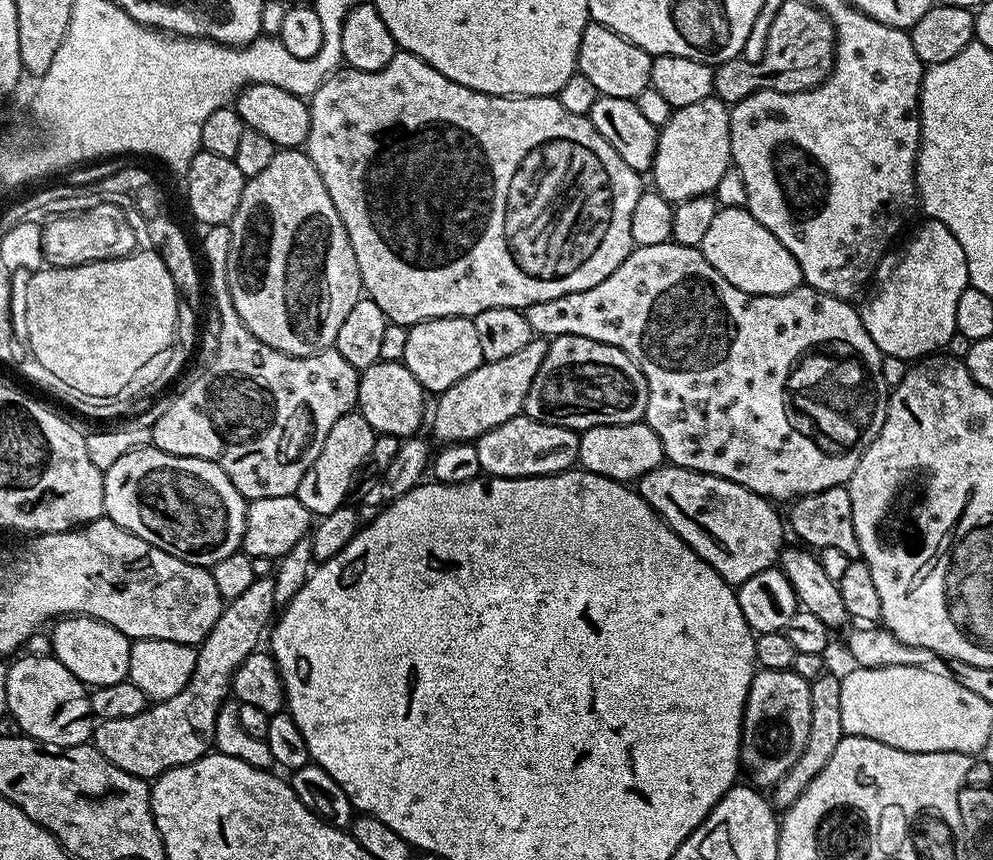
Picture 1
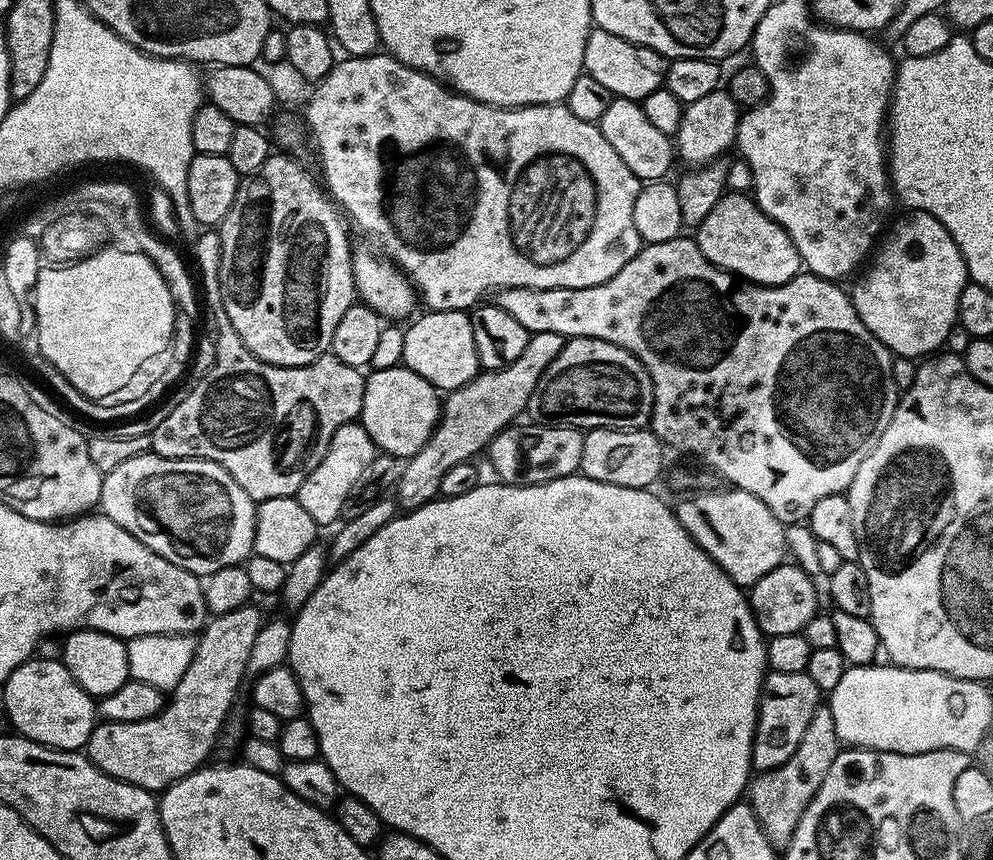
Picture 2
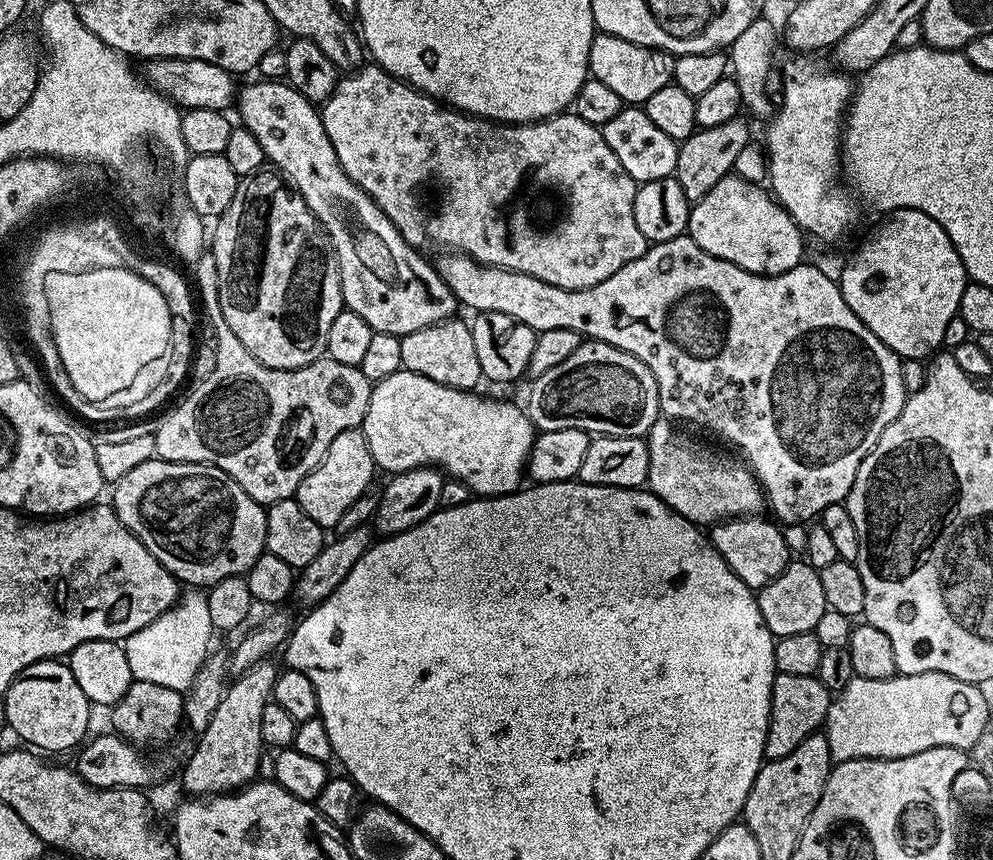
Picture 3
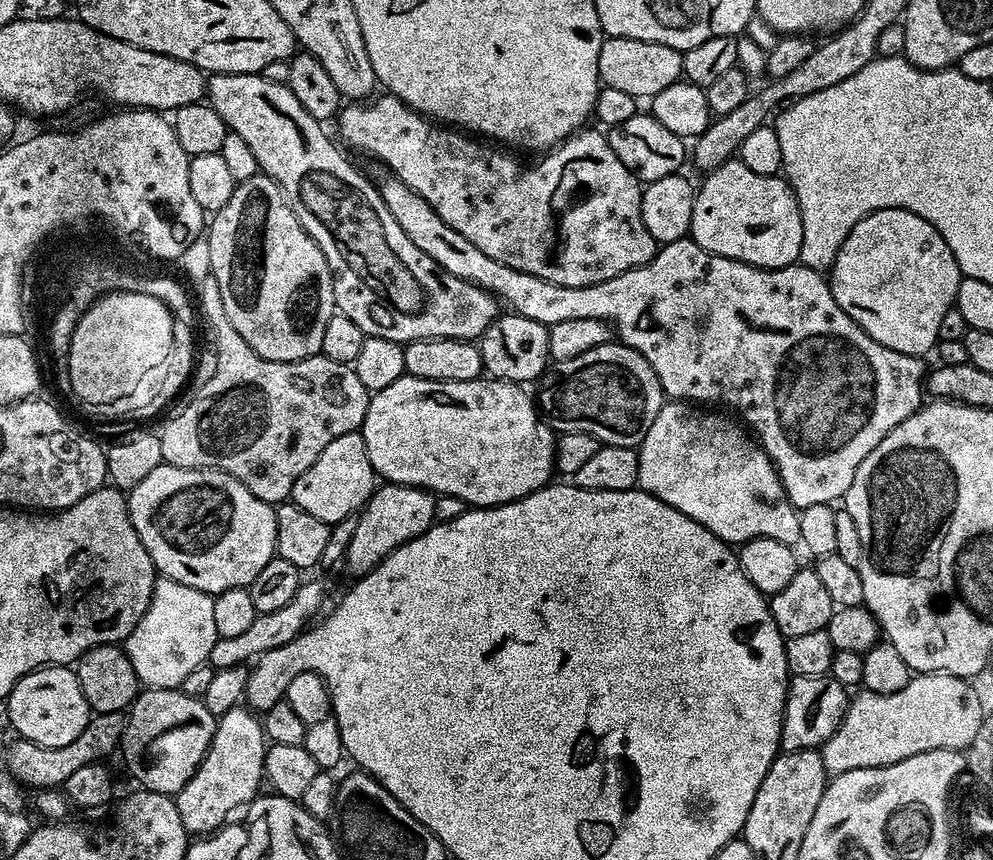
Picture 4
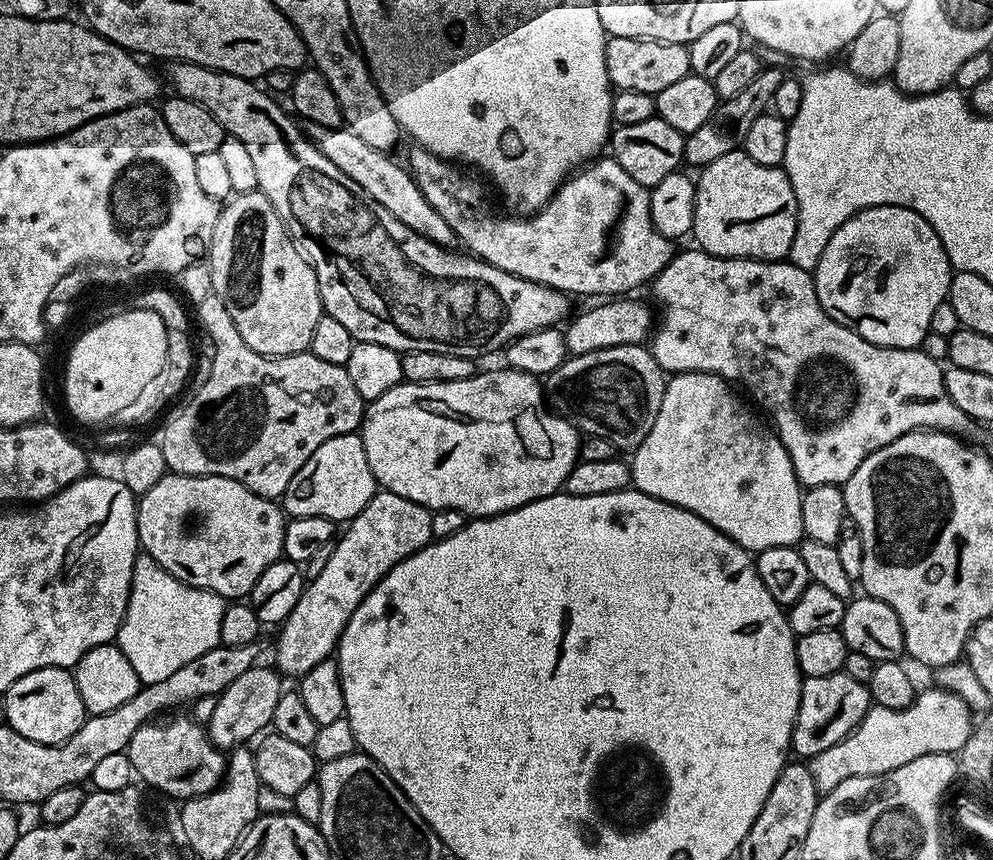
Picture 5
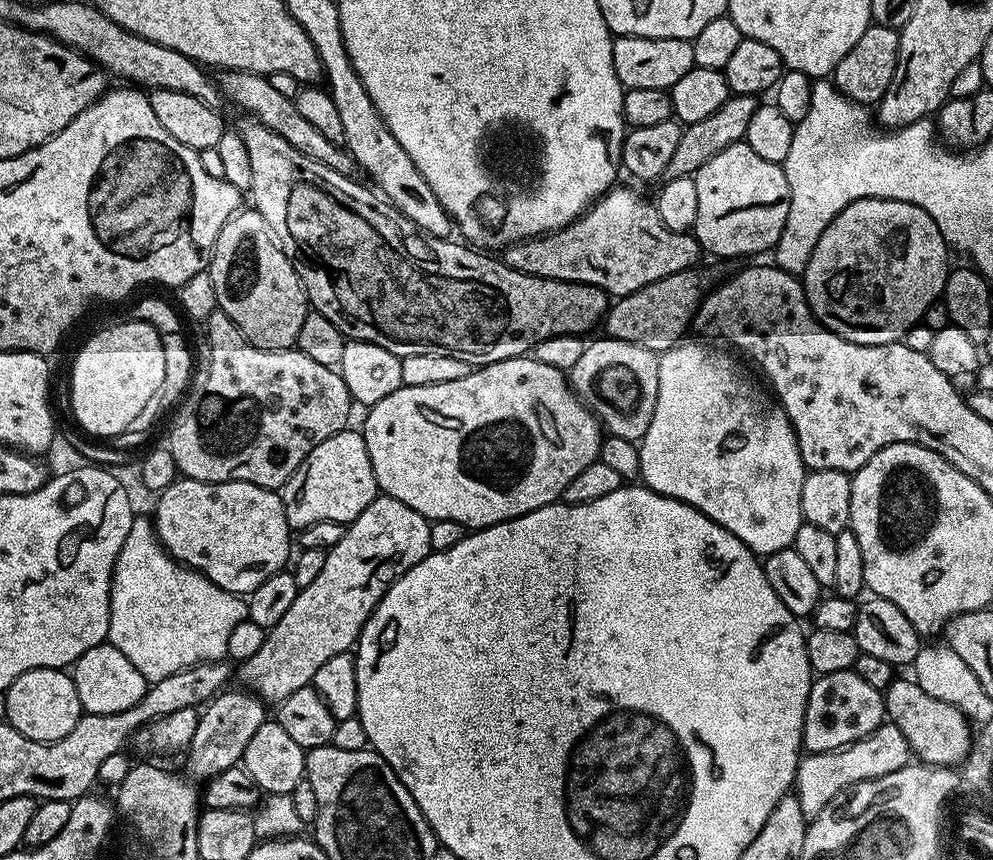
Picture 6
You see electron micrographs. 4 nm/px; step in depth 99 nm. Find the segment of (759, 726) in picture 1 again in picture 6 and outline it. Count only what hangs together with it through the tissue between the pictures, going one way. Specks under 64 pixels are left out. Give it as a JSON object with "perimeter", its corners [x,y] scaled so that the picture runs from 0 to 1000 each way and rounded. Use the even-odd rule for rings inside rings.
{"perimeter":[[[861,779],[822,786],[812,819],[809,869],[815,876],[843,874],[845,870],[872,858],[891,837],[889,803],[864,788]]]}

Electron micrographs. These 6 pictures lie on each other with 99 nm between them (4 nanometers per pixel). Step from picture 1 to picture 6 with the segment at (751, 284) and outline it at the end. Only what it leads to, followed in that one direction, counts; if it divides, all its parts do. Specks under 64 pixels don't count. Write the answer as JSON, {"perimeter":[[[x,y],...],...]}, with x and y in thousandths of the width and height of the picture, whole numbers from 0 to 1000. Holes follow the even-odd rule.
{"perimeter":[[[746,165],[731,170],[731,174],[727,174],[725,179],[719,179],[719,184],[715,184],[715,188],[711,188],[711,193],[707,193],[701,199],[699,208],[703,216],[703,253],[699,273],[710,294],[718,293],[721,298],[761,298],[764,293],[771,292],[772,288],[773,292],[780,290],[783,277],[788,272],[788,263],[792,263],[792,249],[796,249],[796,212],[792,212],[792,202],[787,192],[771,188],[771,184],[767,184],[759,174],[755,174],[753,166]]]}

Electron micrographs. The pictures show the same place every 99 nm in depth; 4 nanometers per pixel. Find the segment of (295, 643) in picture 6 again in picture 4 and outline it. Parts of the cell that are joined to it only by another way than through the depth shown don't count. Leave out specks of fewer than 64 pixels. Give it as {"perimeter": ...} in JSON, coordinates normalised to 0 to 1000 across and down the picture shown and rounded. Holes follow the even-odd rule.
{"perimeter":[[[384,562],[379,571],[371,581],[371,585],[363,592],[359,600],[361,613],[356,616],[356,626],[352,626],[352,635],[348,648],[348,657],[358,667],[366,667],[371,665],[377,658],[381,658],[390,649],[397,640],[401,640],[401,635],[405,635],[409,630],[413,630],[417,626],[421,626],[435,613],[439,605],[437,598],[437,588],[439,587],[439,577],[432,572],[429,567],[418,567],[417,565],[409,565],[408,563]]]}

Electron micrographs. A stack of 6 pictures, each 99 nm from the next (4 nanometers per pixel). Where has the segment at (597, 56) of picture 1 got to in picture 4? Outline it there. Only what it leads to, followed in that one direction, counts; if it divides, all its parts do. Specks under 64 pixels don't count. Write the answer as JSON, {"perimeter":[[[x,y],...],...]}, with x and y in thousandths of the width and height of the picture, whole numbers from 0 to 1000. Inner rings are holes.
{"perimeter":[[[612,42],[602,58],[602,86],[609,102],[626,105],[641,114],[662,112],[671,100],[688,90],[689,62],[675,53],[660,51],[654,47],[639,47],[625,42]]]}

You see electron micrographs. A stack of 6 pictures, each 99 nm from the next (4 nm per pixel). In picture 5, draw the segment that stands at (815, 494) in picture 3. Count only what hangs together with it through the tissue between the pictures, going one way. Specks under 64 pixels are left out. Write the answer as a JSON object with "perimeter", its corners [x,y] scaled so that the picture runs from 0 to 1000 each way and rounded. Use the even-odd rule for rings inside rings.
{"perimeter":[[[310,144],[308,157],[321,177],[328,179],[328,184],[332,184],[332,188],[336,188],[336,193],[340,193],[340,198],[344,198],[348,207],[352,207],[354,214],[373,230],[377,230],[381,240],[389,240],[389,244],[393,244],[393,249],[397,249],[401,258],[413,263],[413,267],[417,267],[430,279],[436,279],[439,284],[455,286],[460,283],[457,267],[449,263],[449,253],[445,253],[445,249],[441,249],[441,244],[437,244],[437,240],[429,235],[414,200],[406,190],[398,191],[390,176],[383,176],[372,166],[365,165],[347,147],[328,149],[319,144]],[[696,286],[690,293],[682,292],[677,303],[663,317],[660,326],[656,327],[655,336],[661,343],[660,352],[669,357],[669,369],[664,369],[659,385],[655,391],[655,408],[657,415],[668,428],[670,434],[682,433],[714,433],[720,437],[726,437],[728,442],[738,448],[750,451],[767,473],[773,478],[772,487],[782,507],[785,508],[788,519],[796,528],[796,537],[800,542],[800,551],[806,557],[811,569],[820,565],[832,565],[833,563],[849,564],[858,555],[860,547],[868,542],[868,537],[879,526],[904,509],[908,509],[917,502],[927,500],[942,500],[944,502],[958,502],[971,505],[975,497],[980,497],[981,491],[965,472],[957,458],[953,458],[953,444],[951,443],[951,428],[948,420],[937,416],[926,405],[889,405],[880,398],[872,398],[860,384],[840,374],[836,365],[824,360],[822,352],[822,327],[818,316],[808,314],[797,305],[778,305],[775,302],[733,302],[729,298],[716,298],[714,293],[704,287]]]}

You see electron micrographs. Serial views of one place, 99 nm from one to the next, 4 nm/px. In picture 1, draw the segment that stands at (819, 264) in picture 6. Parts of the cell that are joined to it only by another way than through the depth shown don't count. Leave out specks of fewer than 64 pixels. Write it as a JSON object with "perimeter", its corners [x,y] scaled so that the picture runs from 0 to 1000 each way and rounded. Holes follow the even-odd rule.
{"perimeter":[[[932,255],[930,259],[919,272],[918,279],[912,280],[907,288],[899,287],[890,294],[882,312],[880,329],[877,331],[878,341],[875,342],[874,350],[864,358],[868,379],[872,379],[872,388],[880,393],[880,402],[884,402],[886,410],[908,416],[911,421],[921,421],[954,406],[957,393],[964,386],[961,365],[965,360],[965,347],[969,347],[969,337],[977,333],[973,295],[969,295],[965,277],[961,277],[961,272],[957,272],[957,267],[949,263],[949,258]]]}

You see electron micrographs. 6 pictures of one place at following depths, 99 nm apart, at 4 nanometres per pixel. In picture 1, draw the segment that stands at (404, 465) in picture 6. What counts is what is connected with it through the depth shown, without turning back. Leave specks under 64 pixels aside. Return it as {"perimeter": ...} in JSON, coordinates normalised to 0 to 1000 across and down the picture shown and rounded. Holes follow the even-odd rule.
{"perimeter":[[[384,421],[363,433],[361,478],[380,505],[404,509],[420,506],[427,484],[427,464],[429,460],[422,444],[406,421]]]}

